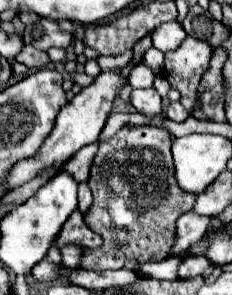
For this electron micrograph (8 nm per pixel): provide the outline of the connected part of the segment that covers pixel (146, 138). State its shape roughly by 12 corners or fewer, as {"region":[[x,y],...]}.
{"region":[[164,128],[98,142],[84,222],[100,250],[170,254],[194,194],[174,180]]}

